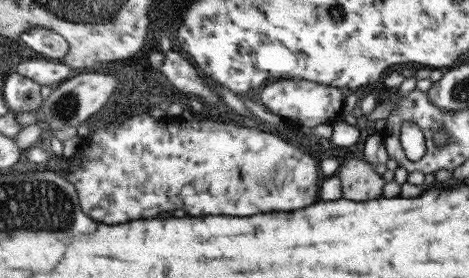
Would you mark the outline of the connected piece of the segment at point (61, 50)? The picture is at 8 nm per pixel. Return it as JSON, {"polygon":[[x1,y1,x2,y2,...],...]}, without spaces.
{"polygon":[[39,26,25,32,21,36,23,42,33,51,45,55,50,59,64,59,69,55,70,43,59,32]]}

